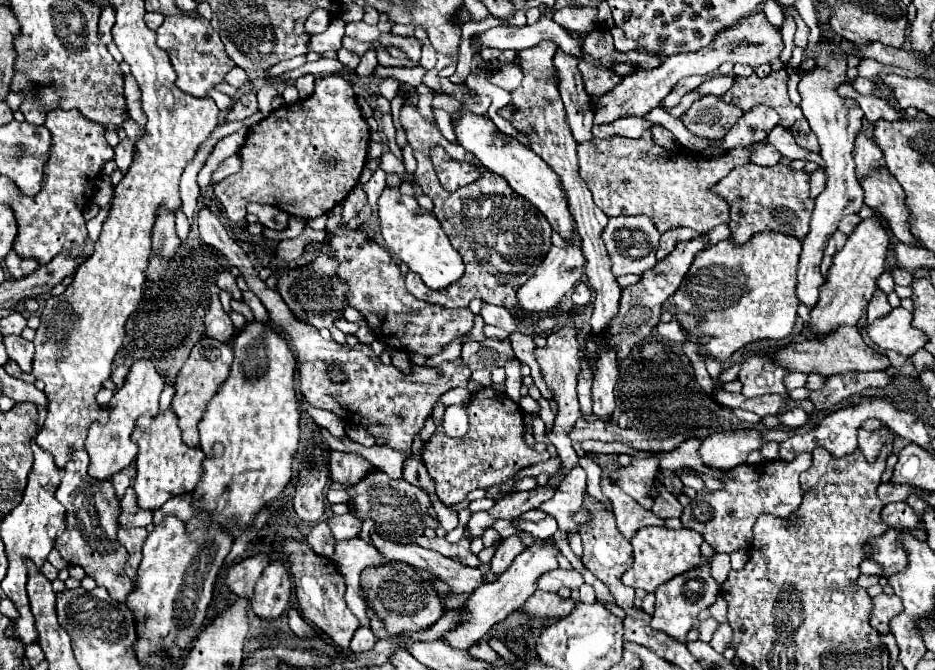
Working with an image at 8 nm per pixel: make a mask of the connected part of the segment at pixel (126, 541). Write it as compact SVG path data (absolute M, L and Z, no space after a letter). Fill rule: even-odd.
M119 527L117 539L129 551L129 563L125 565L125 571L133 577L133 571L137 571L137 563L141 561L141 547L143 547L143 543L147 539L147 531L145 529Z

